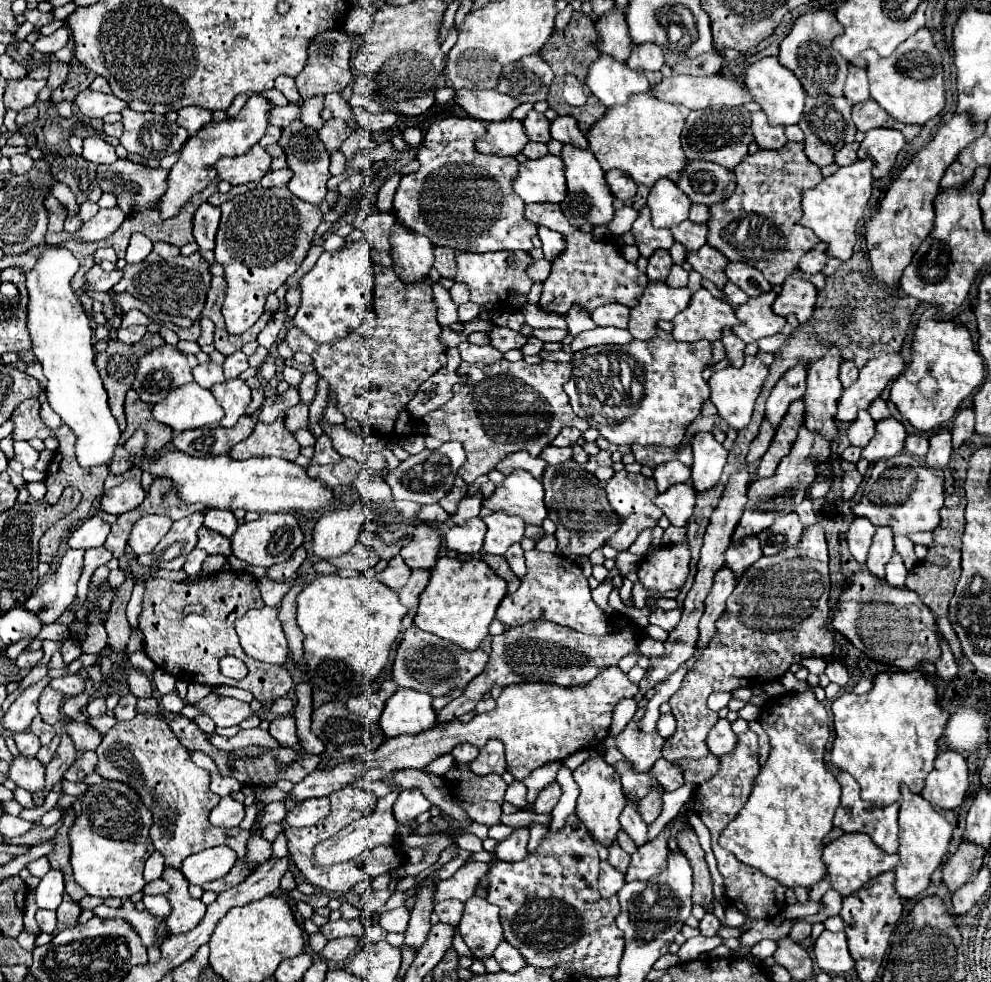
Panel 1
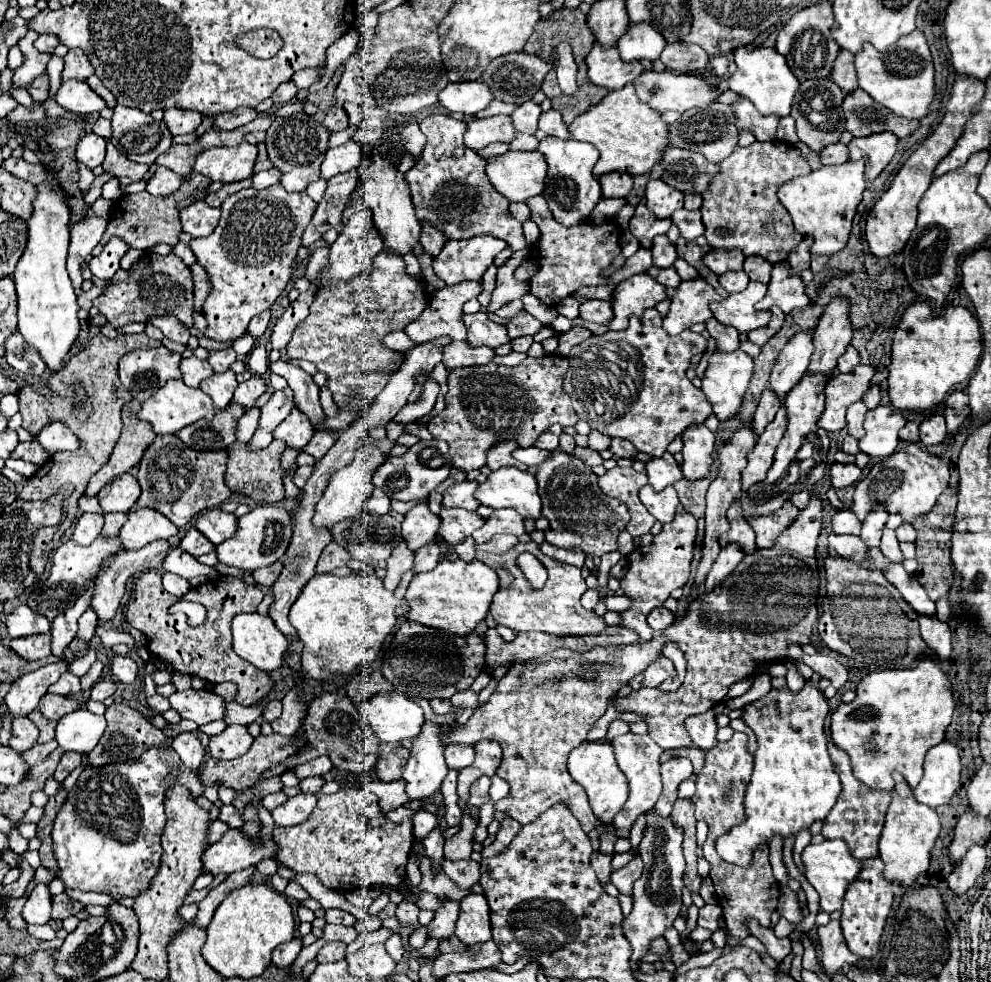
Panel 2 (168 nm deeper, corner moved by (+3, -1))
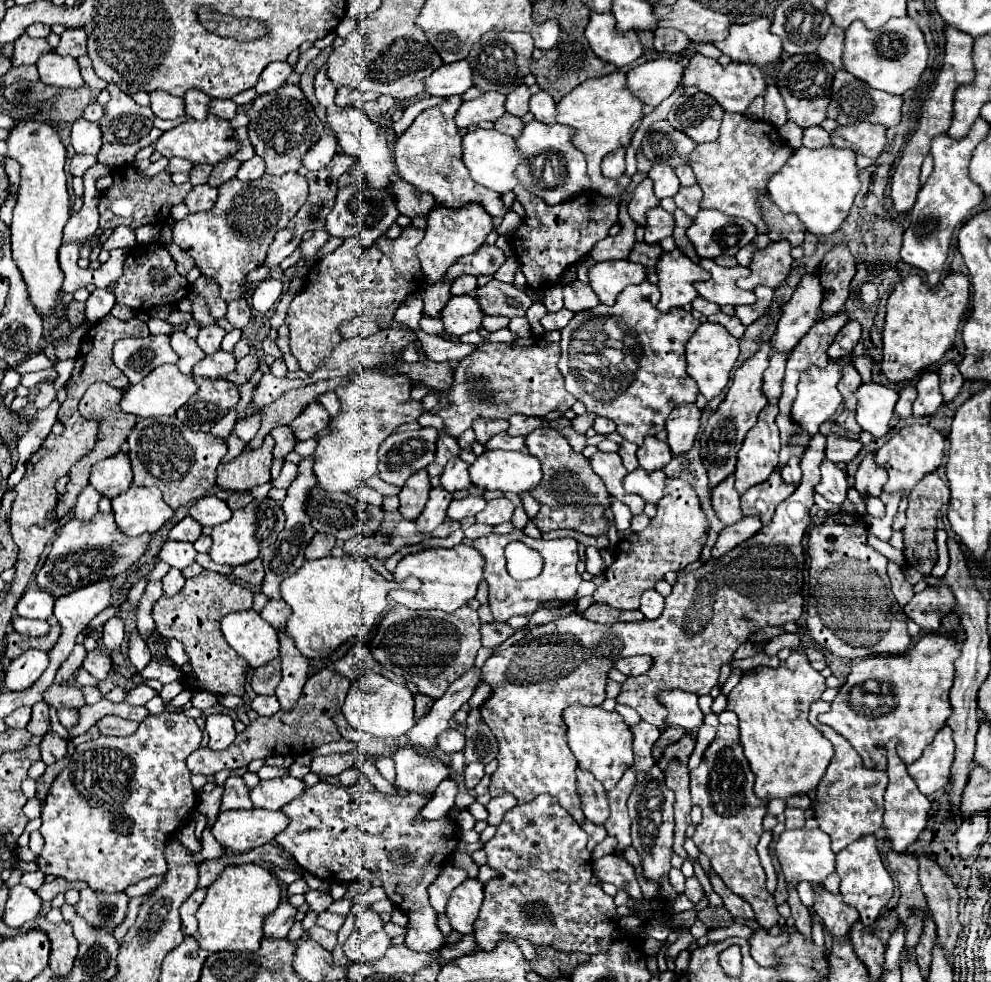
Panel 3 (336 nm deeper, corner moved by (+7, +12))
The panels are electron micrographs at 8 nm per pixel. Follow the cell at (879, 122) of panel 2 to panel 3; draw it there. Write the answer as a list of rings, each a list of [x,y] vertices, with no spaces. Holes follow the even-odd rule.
[[[841,69],[835,73],[833,85],[831,85],[831,103],[827,109],[827,117],[837,121],[839,125],[869,121],[869,123],[881,123],[885,127],[895,127],[901,121],[901,103],[903,99],[899,95],[871,89],[869,85],[865,85],[863,81],[857,81],[857,77]]]

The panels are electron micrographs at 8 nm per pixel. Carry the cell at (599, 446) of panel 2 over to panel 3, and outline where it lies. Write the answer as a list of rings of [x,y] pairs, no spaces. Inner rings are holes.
[[[583,413],[583,415],[577,415],[573,421],[571,421],[571,427],[577,431],[577,433],[585,433],[589,427],[593,427],[593,421],[595,421],[595,413]]]

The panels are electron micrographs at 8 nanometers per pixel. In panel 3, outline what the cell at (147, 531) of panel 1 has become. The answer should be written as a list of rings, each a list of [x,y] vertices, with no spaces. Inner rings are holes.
[[[131,485],[125,493],[111,499],[115,523],[127,535],[155,533],[167,519],[173,517],[173,509],[163,501],[157,487]]]

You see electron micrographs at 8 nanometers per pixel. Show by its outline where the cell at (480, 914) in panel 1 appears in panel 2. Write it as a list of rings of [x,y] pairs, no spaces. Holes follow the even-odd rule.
[[[467,894],[461,900],[455,936],[465,946],[473,946],[473,944],[481,944],[481,942],[491,940],[489,904],[483,894]]]

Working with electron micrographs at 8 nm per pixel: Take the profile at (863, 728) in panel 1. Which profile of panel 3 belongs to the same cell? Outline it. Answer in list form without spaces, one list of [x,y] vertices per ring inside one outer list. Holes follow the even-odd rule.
[[[927,633],[923,635],[911,649],[907,649],[901,655],[877,655],[859,661],[849,677],[847,683],[839,689],[837,697],[831,701],[831,709],[819,717],[821,723],[835,729],[839,735],[843,735],[855,751],[861,755],[865,767],[871,769],[887,769],[887,751],[885,745],[889,739],[899,739],[899,757],[909,765],[911,761],[917,761],[923,753],[923,749],[933,741],[935,733],[945,725],[947,717],[951,715],[951,703],[949,703],[949,689],[953,685],[955,675],[955,659],[959,657],[957,647],[957,633]]]

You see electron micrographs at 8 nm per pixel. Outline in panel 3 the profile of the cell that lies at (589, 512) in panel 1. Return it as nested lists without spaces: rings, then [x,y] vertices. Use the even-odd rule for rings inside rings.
[[[539,427],[527,433],[525,445],[529,453],[541,461],[541,469],[543,469],[541,483],[537,485],[537,489],[529,491],[531,497],[539,503],[539,513],[533,519],[539,531],[551,531],[551,511],[571,505],[571,507],[581,509],[577,531],[591,535],[591,537],[607,533],[609,521],[605,519],[603,509],[611,505],[611,495],[607,493],[601,477],[597,477],[593,469],[589,469],[589,461],[581,453],[575,453],[571,445],[567,443],[567,439],[557,429],[551,429],[551,427]]]

